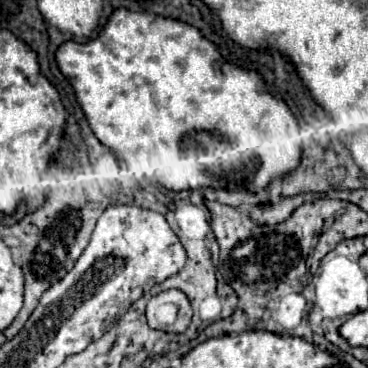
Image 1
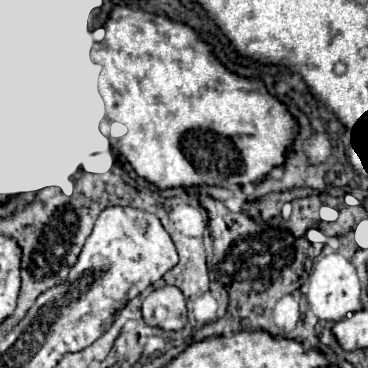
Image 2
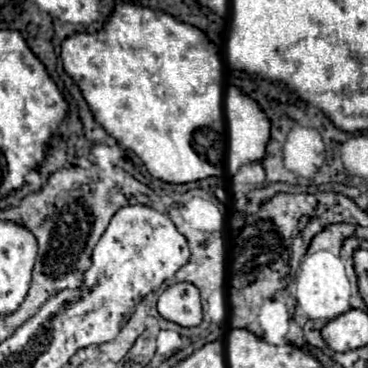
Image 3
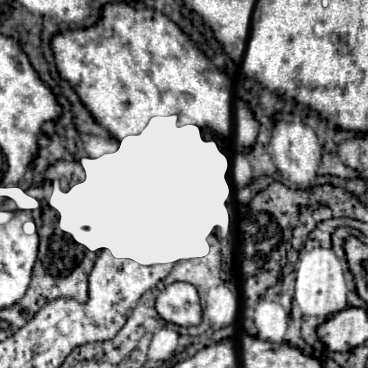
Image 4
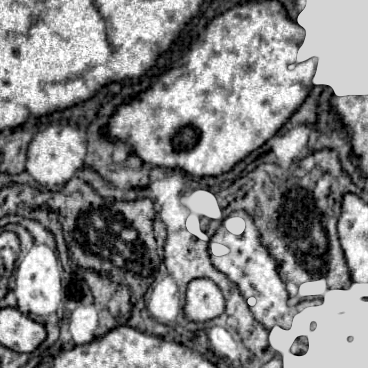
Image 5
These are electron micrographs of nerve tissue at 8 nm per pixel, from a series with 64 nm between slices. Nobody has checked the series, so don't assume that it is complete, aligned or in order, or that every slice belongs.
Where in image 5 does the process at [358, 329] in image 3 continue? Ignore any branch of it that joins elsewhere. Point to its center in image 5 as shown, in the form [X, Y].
[13, 330]

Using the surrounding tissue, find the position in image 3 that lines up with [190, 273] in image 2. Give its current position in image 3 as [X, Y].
[208, 272]

